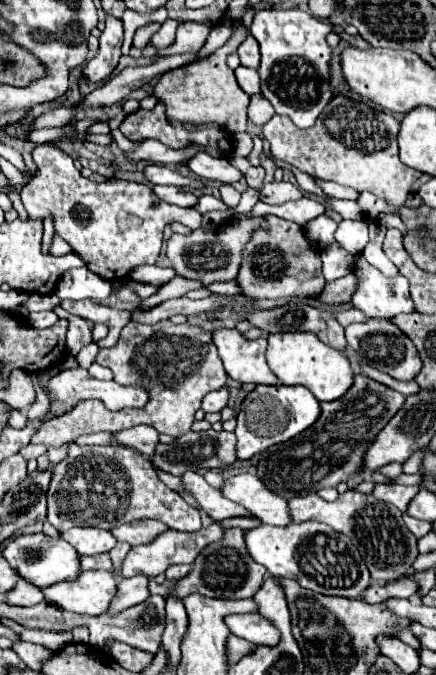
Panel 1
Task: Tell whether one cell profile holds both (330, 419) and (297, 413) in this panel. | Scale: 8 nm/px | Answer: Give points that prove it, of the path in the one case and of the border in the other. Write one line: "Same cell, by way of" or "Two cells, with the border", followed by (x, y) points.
Two cells, with the border (274, 445), (290, 441), (291, 438), (298, 437), (299, 434), (315, 425), (315, 422), (318, 422), (322, 414), (320, 403)

